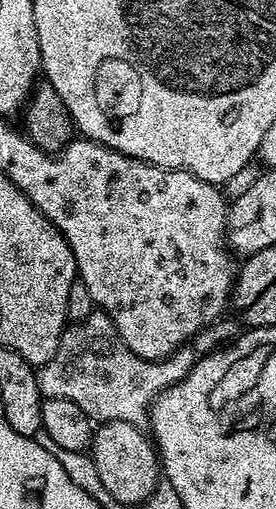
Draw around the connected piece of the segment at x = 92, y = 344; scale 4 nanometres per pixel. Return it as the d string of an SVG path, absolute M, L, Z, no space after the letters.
M92 311L84 320L72 323L63 329L63 337L57 346L57 354L48 364L38 369L39 388L46 398L69 398L69 402L81 406L85 414L93 422L106 422L108 420L120 420L129 422L133 426L143 428L149 420L149 409L155 397L160 396L169 386L179 383L189 374L189 370L195 365L197 352L194 347L184 346L178 348L172 356L166 356L164 360L142 360L133 350L123 345L123 339L117 334L113 322L104 312Z

